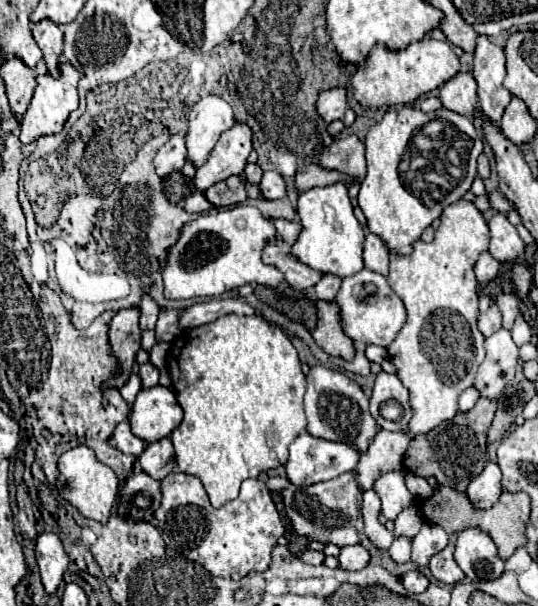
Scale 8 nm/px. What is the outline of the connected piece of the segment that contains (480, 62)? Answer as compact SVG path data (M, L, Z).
M480 35L478 43L476 43L474 61L472 61L472 75L478 83L480 111L492 123L498 123L506 103L512 97L510 91L504 89L504 85L502 85L502 81L506 77L504 63L506 63L504 49L496 47L484 35Z

